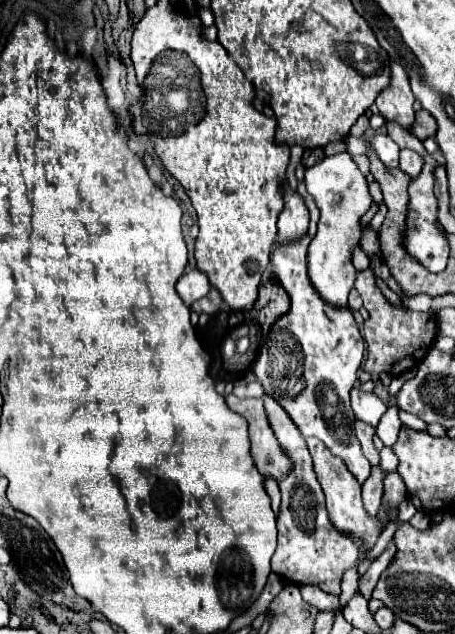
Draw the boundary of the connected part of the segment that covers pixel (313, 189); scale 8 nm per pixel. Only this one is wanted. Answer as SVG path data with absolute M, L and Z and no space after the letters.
M344 151L332 157L324 157L320 163L306 169L306 189L314 197L320 209L318 233L312 237L312 243L308 247L310 281L324 297L324 301L346 307L348 293L356 281L352 251L354 251L354 243L358 243L362 235L360 219L372 205L372 197L368 193L368 181L358 171L352 157Z

